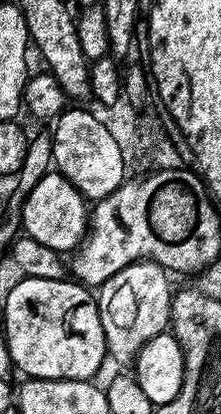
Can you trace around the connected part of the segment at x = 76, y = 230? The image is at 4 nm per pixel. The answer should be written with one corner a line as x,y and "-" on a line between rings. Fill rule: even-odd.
50,171
27,193
23,201
23,230
39,244
67,255
79,248
89,228
89,205
83,196
57,171

